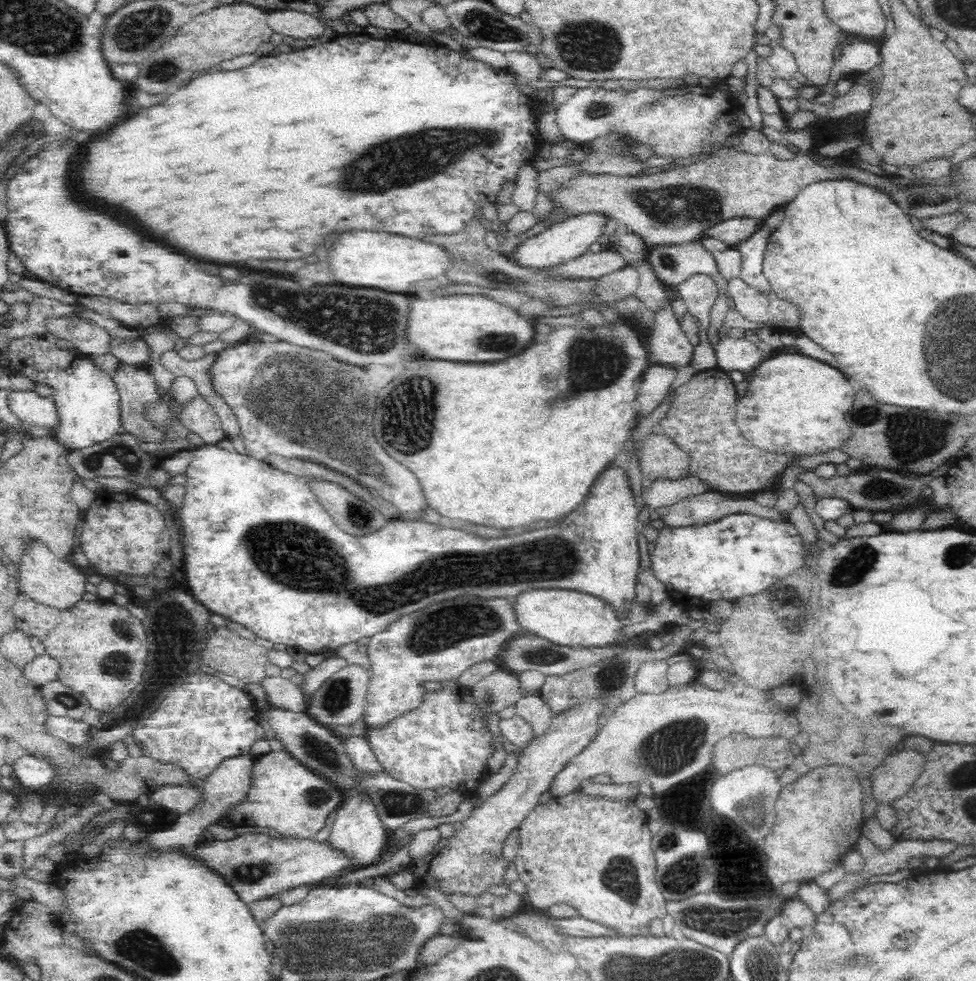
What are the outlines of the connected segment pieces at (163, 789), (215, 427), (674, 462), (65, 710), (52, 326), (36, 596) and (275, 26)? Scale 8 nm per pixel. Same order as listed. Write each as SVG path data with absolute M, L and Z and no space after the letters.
M170 784L160 785L149 793L149 798L164 810L180 814L187 811L199 799L200 785Z
M200 394L183 404L180 421L184 428L199 436L203 443L220 442L226 438L216 409Z
M650 433L642 439L639 458L641 472L650 480L676 480L691 473L690 454L666 433Z
M58 678L38 686L47 706L47 713L56 716L67 716L80 721L92 710L88 699L82 693L63 685Z
M74 313L66 316L50 317L45 320L46 330L84 353L98 356L110 351L112 337L106 328L90 318Z
M32 541L30 550L23 554L18 568L16 577L20 593L44 606L58 610L72 609L86 592L86 569L74 565L72 560L60 559L44 543Z
M274 9L267 12L267 23L274 33L294 39L312 39L323 35L324 25L310 13Z

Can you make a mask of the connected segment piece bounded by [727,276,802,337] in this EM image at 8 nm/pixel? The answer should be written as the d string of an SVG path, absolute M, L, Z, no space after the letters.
M738 276L730 277L727 282L735 309L744 318L756 324L769 326L772 332L778 334L786 332L796 337L802 335L802 331L799 330L802 308L798 304L780 298L771 288L764 291L752 287Z

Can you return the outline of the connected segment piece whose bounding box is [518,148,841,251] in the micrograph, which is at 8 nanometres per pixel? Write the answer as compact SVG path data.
M721 148L717 153L708 154L698 162L692 162L688 166L666 169L662 173L634 178L634 176L614 174L589 174L577 170L572 178L565 182L564 186L556 186L549 194L551 202L550 212L546 212L540 221L527 233L521 234L518 245L528 237L534 237L551 227L554 222L552 212L558 210L562 216L578 216L587 212L601 212L607 214L620 224L624 224L627 230L641 236L648 251L660 244L684 244L697 240L705 230L714 224L728 220L735 216L752 216L764 221L775 210L792 202L800 190L807 188L814 182L826 180L841 180L839 173L833 172L812 158L811 155L796 153L794 158L784 160L769 152L752 154L741 149Z

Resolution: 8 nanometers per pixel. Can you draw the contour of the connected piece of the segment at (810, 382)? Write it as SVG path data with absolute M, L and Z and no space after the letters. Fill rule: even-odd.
M802 353L766 357L750 372L747 389L746 396L737 402L736 422L748 441L760 446L762 450L811 456L838 449L845 438L851 436L844 413L853 405L852 400L857 388L851 385L850 379L841 369L834 368L826 362L820 362Z

